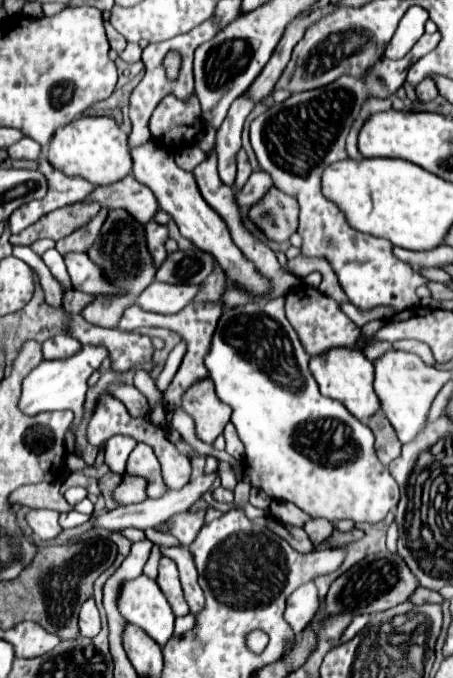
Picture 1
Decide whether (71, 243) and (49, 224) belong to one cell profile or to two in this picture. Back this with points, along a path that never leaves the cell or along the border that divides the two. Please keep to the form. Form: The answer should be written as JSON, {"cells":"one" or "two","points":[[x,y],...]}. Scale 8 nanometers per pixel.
{"cells":"two","points":[[57,242],[71,235],[80,225],[87,223],[94,215],[97,215],[100,212],[101,206]]}

